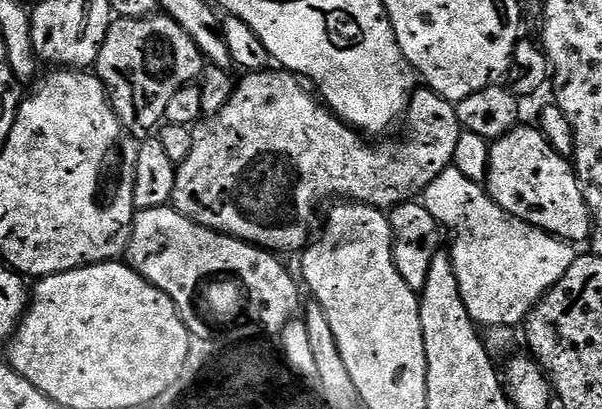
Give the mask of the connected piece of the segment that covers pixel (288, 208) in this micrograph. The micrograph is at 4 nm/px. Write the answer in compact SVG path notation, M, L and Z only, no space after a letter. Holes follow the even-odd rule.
M266 68L264 70L255 70L244 75L242 82L238 81L233 88L233 94L223 104L223 108L217 114L210 114L200 124L192 127L193 143L191 152L187 160L183 160L177 166L177 175L175 176L175 188L173 189L173 201L171 203L174 210L178 210L183 216L187 216L195 224L206 226L208 230L214 230L220 234L231 234L234 238L241 238L244 242L251 242L255 246L262 246L265 250L282 252L281 250L304 251L307 241L310 239L309 221L313 218L313 213L317 210L320 202L328 203L333 199L352 200L354 202L363 202L370 206L378 208L392 208L401 202L408 202L416 199L452 163L455 156L455 147L459 144L459 136L463 132L459 120L457 119L457 108L452 102L441 98L436 92L428 88L414 89L407 111L407 123L409 122L409 131L405 134L405 142L381 142L377 147L373 147L368 137L362 136L354 127L344 123L324 101L318 100L312 93L308 94L299 81L298 75L292 72L286 72L281 68ZM249 170L249 178L253 183L250 186L241 186L241 181L245 178L245 173Z

